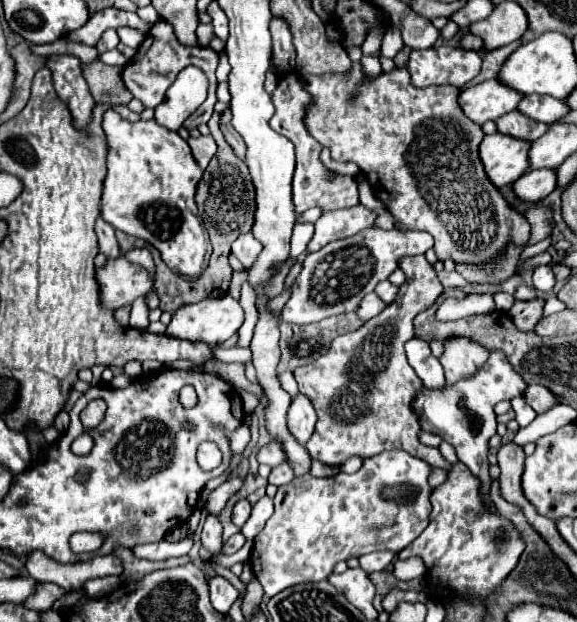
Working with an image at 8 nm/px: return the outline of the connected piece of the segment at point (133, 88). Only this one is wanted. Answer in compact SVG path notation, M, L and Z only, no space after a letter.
M157 21L151 31L145 35L143 43L137 47L137 53L131 61L127 61L127 65L121 71L121 81L123 85L131 91L131 95L135 99L139 99L145 107L157 107L163 101L165 89L171 87L171 83L175 81L175 77L179 75L181 69L195 65L199 69L203 69L203 73L207 73L209 77L209 95L207 101L199 106L197 111L191 114L183 123L183 127L188 130L197 129L201 123L207 123L213 115L213 105L217 101L215 97L215 89L217 89L217 77L215 77L215 69L217 69L217 53L211 51L209 47L183 47L179 45L177 37L173 35L173 27L167 21Z

